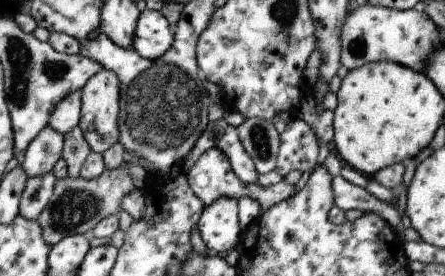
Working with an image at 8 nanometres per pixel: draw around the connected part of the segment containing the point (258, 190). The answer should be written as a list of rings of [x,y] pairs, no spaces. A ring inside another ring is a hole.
[[[217,148],[208,149],[199,159],[193,164],[187,175],[189,185],[194,191],[194,194],[206,205],[216,201],[220,197],[237,198],[250,197],[256,199],[263,209],[271,209],[274,205],[280,204],[283,200],[291,198],[294,187],[285,183],[285,180],[272,186],[262,186],[261,184],[246,184],[243,183],[230,164],[229,158],[225,152]]]

